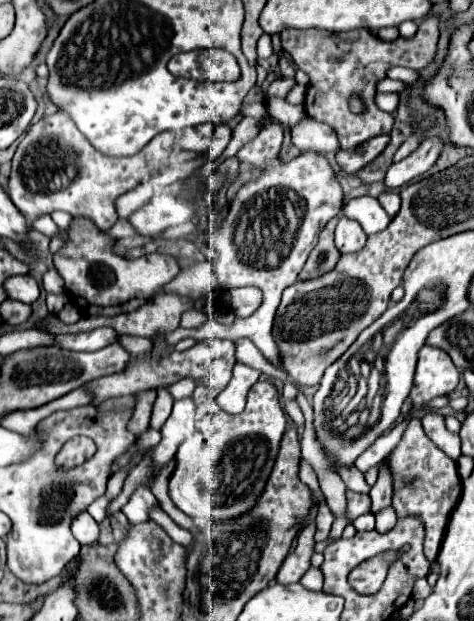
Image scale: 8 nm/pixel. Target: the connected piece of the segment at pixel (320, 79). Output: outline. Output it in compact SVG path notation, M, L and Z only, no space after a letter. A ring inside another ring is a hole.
M426 16L418 26L418 32L412 38L396 38L392 42L380 40L370 30L352 30L352 32L326 32L322 30L284 30L280 34L282 48L292 56L294 64L310 76L308 92L306 92L306 114L318 122L328 124L340 142L342 150L352 150L362 142L390 134L394 118L392 114L382 112L374 104L376 82L386 78L386 70L390 66L408 66L408 68L424 68L432 62L436 44L438 44L438 16ZM350 98L364 98L364 112L354 114L350 110Z

